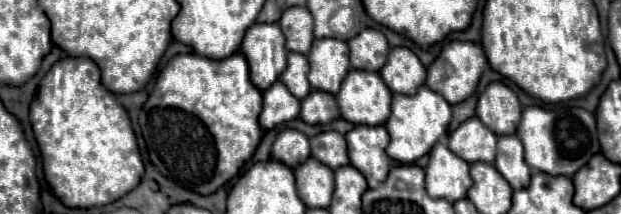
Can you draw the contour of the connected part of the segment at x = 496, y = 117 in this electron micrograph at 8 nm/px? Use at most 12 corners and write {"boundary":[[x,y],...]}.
{"boundary":[[493,82],[477,102],[477,118],[497,136],[515,134],[521,104]]}

